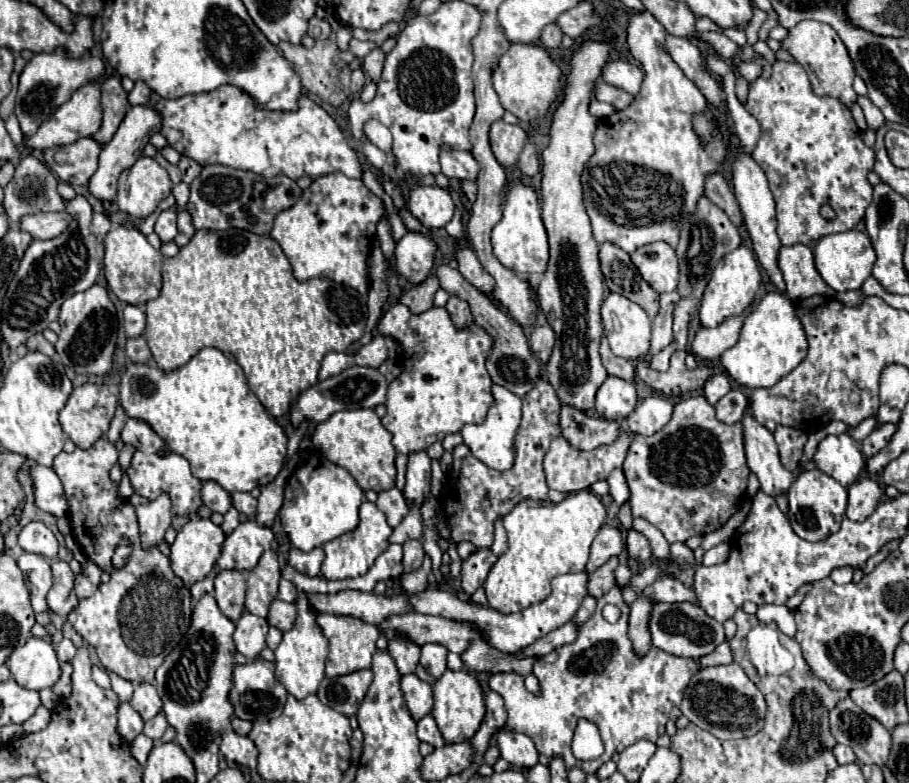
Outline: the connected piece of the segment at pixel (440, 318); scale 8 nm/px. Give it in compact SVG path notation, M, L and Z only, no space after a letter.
M403 303L391 305L377 323L381 335L393 337L403 349L403 371L397 379L389 383L387 391L387 415L381 419L383 427L393 435L393 447L399 453L411 455L413 451L423 451L435 441L443 441L451 433L459 433L467 423L483 423L489 407L493 405L493 381L487 373L487 357L493 349L493 337L477 323L469 327L457 327L445 307L431 307L421 315L413 315Z

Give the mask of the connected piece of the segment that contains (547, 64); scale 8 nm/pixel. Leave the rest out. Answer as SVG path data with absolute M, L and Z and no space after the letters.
M513 43L493 71L493 87L507 111L511 111L521 121L537 121L545 117L551 103L563 91L561 75L563 73L559 65L551 59L545 47L535 43Z

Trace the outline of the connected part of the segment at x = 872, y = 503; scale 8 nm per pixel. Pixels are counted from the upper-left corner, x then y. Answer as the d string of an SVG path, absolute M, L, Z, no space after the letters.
M861 477L849 487L849 505L847 505L847 517L853 521L863 521L869 517L879 501L883 499L883 491L879 483L871 477Z

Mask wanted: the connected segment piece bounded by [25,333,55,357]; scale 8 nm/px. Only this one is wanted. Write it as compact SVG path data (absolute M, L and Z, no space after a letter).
M41 333L29 337L25 345L29 347L29 351L41 351L41 353L45 353L45 355L49 355L49 357L55 357L55 347L53 347Z

